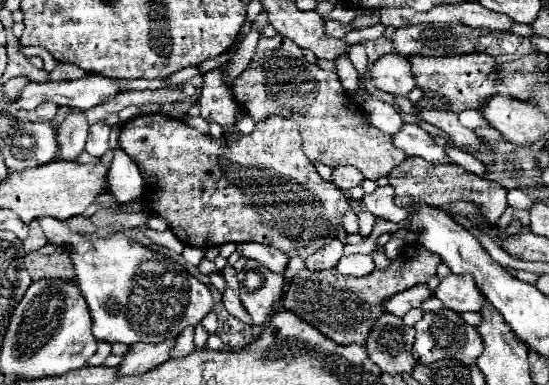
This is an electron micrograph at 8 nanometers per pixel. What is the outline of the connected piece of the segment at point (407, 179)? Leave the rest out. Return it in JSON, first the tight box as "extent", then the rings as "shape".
{"extent":[389,158,507,224],"shape":[[[407,158],[397,170],[391,170],[389,184],[395,190],[395,206],[405,208],[413,204],[429,204],[429,206],[449,206],[457,200],[471,202],[481,208],[491,224],[499,220],[499,216],[507,208],[507,190],[497,182],[481,180],[479,176],[467,172],[463,166],[433,166],[423,158]]]}

